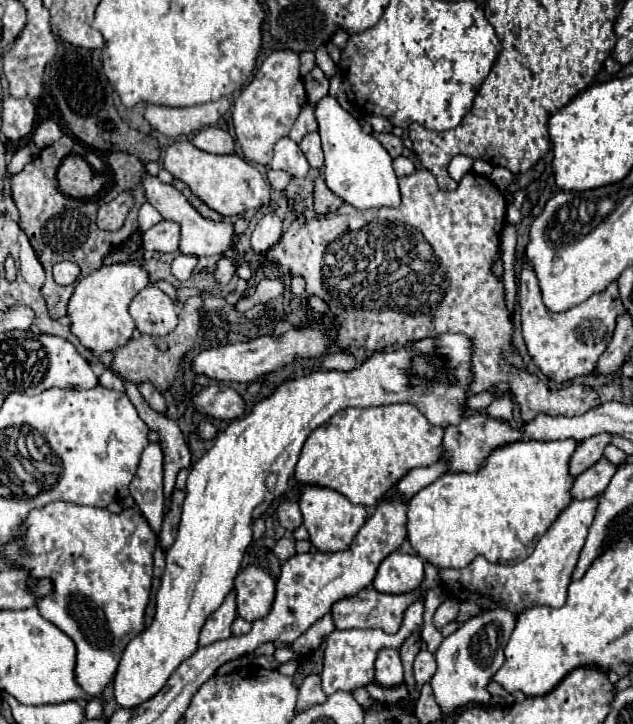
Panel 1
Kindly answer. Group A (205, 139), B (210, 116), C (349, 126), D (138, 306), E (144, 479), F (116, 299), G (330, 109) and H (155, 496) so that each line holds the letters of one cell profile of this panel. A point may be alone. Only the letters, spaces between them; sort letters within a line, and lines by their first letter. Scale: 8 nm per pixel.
A
B
C G
D
E H
F

